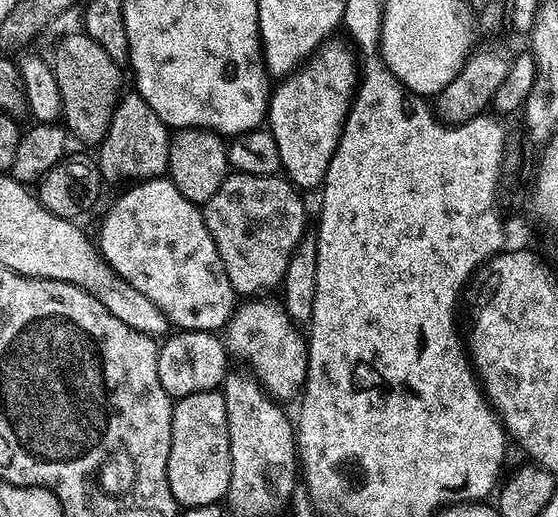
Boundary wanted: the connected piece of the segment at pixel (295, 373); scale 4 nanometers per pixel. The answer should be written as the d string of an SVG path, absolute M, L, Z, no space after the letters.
M248 299L245 303L237 304L236 312L226 326L226 348L233 358L241 357L243 364L251 372L255 373L265 391L275 400L281 403L288 403L292 396L299 394L304 387L304 381L308 377L308 342L305 334L298 328L298 325L288 317L283 304L268 299Z

